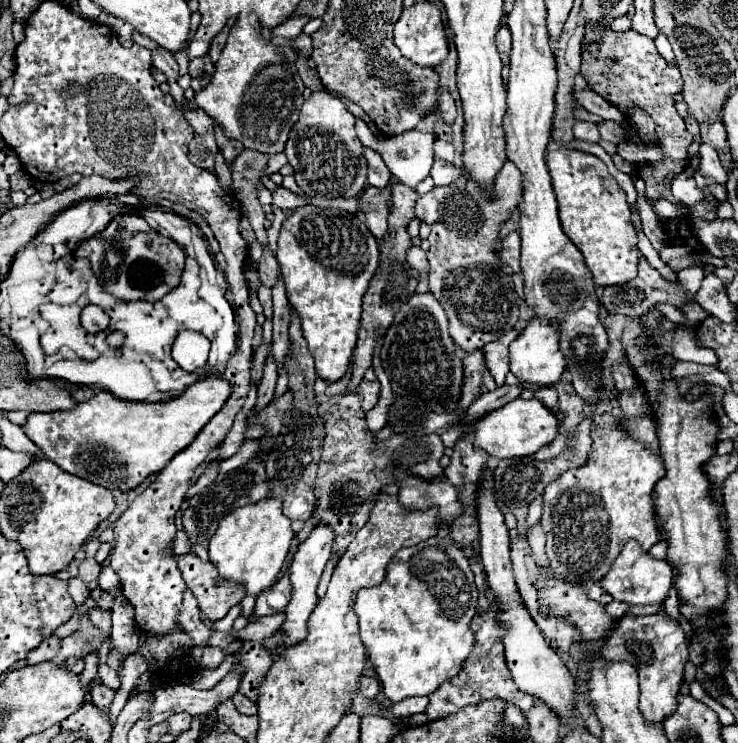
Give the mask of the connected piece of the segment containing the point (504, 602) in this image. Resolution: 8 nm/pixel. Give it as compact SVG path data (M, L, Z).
M491 471L485 473L481 491L479 491L479 499L477 499L477 503L479 503L477 517L479 517L479 533L481 533L481 549L479 551L481 551L481 561L483 561L483 567L487 573L491 595L497 603L495 605L497 619L499 619L499 625L503 625L503 629L505 629L505 635L503 635L505 661L507 661L511 677L519 685L519 689L545 701L561 717L561 721L569 721L571 717L575 717L575 711L573 711L575 679L569 673L567 665L561 661L561 657L547 645L547 641L543 639L539 627L531 619L531 615L519 595L519 589L517 589L517 583L513 577L513 569L511 569L511 557L509 557L509 535L507 535L509 529L503 523L503 513L495 505L493 481L487 475L491 475Z

